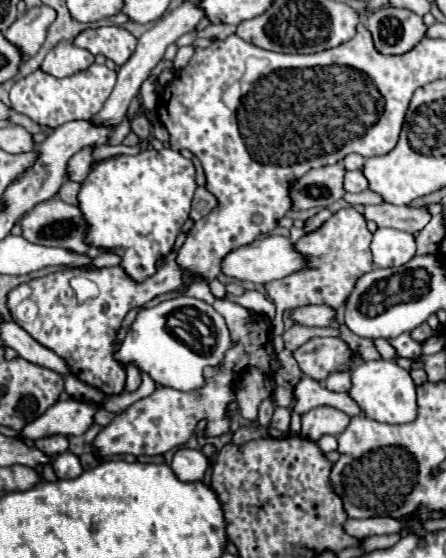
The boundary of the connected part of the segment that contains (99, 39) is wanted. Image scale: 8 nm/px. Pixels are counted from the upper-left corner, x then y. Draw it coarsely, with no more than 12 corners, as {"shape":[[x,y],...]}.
{"shape":[[103,26],[79,34],[75,46],[121,66],[137,38],[125,28]]}

